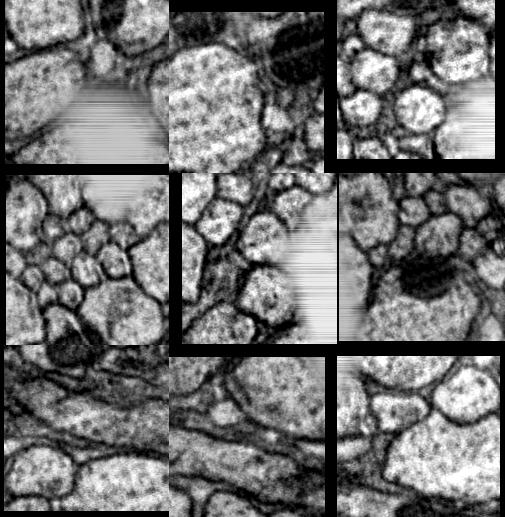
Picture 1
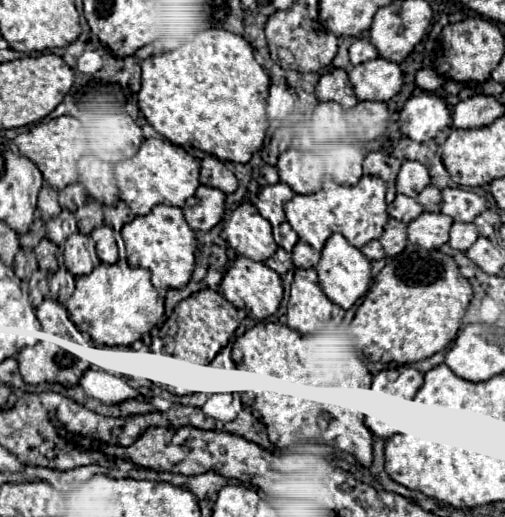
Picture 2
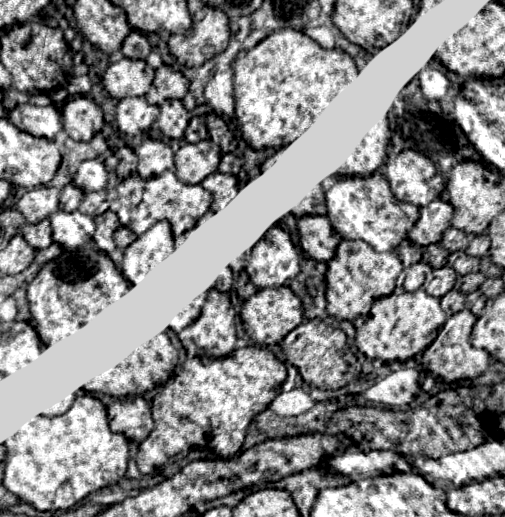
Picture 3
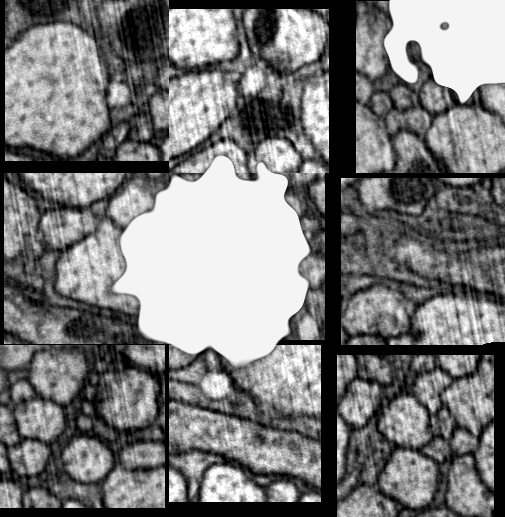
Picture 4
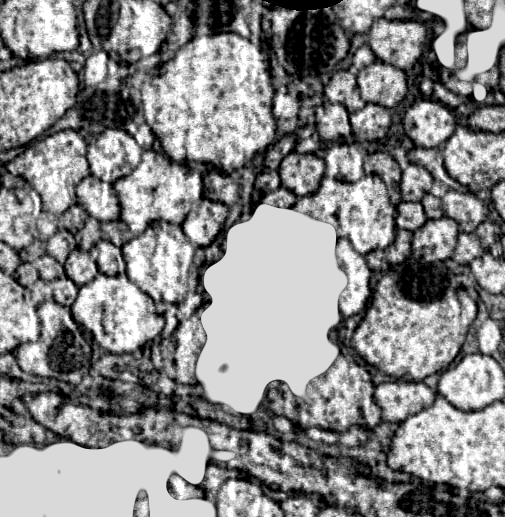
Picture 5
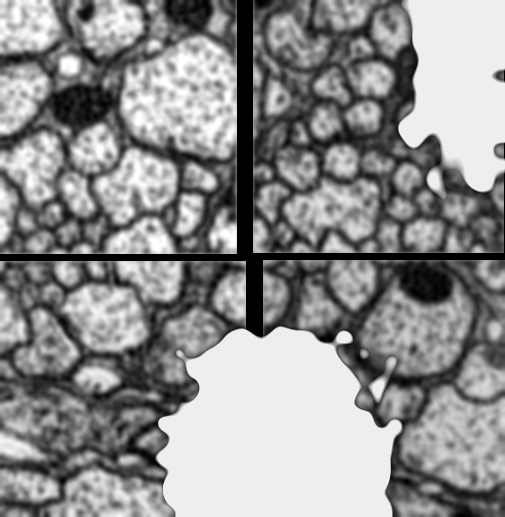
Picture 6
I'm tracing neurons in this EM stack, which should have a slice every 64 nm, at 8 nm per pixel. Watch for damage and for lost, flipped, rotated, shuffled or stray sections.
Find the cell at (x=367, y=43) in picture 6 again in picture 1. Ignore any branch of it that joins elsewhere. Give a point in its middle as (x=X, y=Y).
(x=354, y=46)

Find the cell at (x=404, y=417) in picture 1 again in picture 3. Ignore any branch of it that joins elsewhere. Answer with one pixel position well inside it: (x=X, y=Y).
(x=130, y=417)

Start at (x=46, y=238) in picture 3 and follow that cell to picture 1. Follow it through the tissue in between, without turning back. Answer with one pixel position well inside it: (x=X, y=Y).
(x=472, y=244)

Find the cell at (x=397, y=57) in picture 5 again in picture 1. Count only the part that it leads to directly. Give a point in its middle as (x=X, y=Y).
(x=388, y=35)

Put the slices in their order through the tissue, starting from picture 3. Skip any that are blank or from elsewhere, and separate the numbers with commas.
3, 6, 2, 4, 5, 1

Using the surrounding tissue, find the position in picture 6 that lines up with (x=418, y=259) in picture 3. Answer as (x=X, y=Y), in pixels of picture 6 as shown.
(x=84, y=237)

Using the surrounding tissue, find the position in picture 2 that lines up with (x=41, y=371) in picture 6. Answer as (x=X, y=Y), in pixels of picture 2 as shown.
(x=47, y=374)

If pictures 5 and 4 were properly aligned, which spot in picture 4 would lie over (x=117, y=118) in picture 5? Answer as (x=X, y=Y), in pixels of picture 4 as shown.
(x=277, y=127)

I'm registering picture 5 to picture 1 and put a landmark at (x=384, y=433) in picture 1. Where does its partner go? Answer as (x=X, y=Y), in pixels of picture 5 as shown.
(x=390, y=422)

